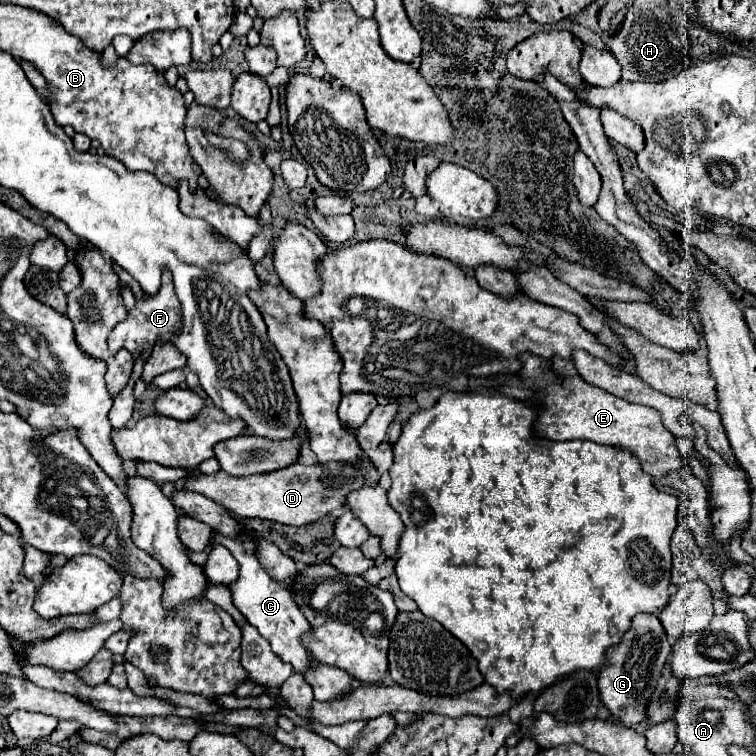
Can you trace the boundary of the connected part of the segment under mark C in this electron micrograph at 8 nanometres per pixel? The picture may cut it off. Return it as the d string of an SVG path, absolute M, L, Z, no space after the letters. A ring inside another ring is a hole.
M212 532L208 546L212 548L214 544L228 548L240 566L238 578L228 584L228 588L232 592L234 606L260 632L260 636L264 636L270 642L270 648L278 658L292 664L294 672L304 672L308 668L310 654L300 644L300 636L310 632L310 624L304 618L304 614L300 612L300 608L296 606L296 602L292 600L292 594L282 584L276 584L276 580L264 570L264 566L256 558L256 542L248 536L248 532L240 532L236 538L228 538L228 536L222 536L218 532Z

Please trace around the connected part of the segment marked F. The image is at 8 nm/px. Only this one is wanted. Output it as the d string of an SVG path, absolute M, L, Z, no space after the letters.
M162 272L162 290L156 292L154 296L144 296L142 300L136 300L136 304L128 312L126 320L118 322L114 326L114 330L110 332L110 336L108 336L110 352L118 352L120 348L126 348L128 352L132 352L134 360L138 360L138 356L142 360L148 360L148 356L158 340L172 342L172 338L180 332L180 318L182 318L182 308L176 298L176 292L174 292L172 276L170 276L170 272Z

